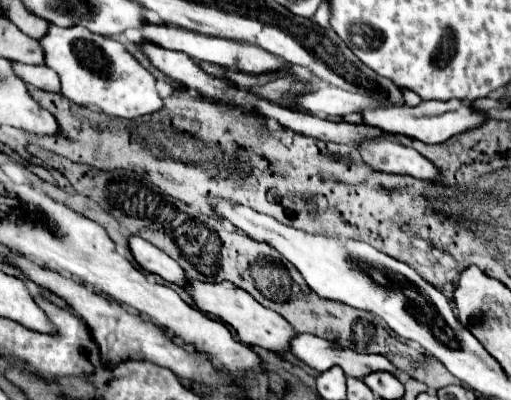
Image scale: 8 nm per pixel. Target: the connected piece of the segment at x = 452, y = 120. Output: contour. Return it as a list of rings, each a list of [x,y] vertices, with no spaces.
[[[450,99],[450,101],[422,101],[416,107],[408,105],[396,105],[396,107],[380,107],[380,109],[370,109],[362,111],[364,123],[374,125],[384,129],[386,133],[396,133],[396,135],[410,135],[414,139],[426,141],[426,143],[442,143],[470,127],[478,127],[484,119],[464,101]]]

